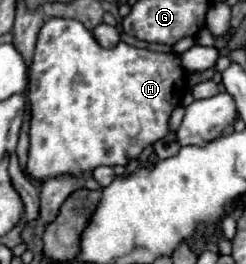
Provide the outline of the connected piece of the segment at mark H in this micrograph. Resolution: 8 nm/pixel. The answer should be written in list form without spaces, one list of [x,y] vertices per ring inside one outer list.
[[[51,18],[43,24],[41,32],[39,32],[39,38],[37,38],[37,46],[35,46],[35,54],[33,54],[33,62],[31,62],[31,72],[29,72],[29,92],[27,92],[27,98],[29,98],[29,104],[31,104],[31,128],[29,128],[29,158],[27,158],[27,166],[25,166],[25,172],[35,178],[35,180],[47,180],[47,178],[57,178],[57,176],[89,176],[93,174],[95,168],[99,166],[117,166],[117,164],[123,164],[127,166],[131,160],[137,160],[139,154],[155,144],[157,140],[161,140],[169,128],[167,128],[167,122],[169,122],[169,114],[173,112],[175,106],[181,104],[181,98],[187,90],[187,74],[181,66],[181,58],[179,54],[175,52],[151,52],[151,50],[145,50],[145,48],[133,48],[133,46],[127,46],[125,42],[121,42],[119,46],[115,48],[101,48],[93,34],[79,22],[79,20],[71,20],[71,18]]]

